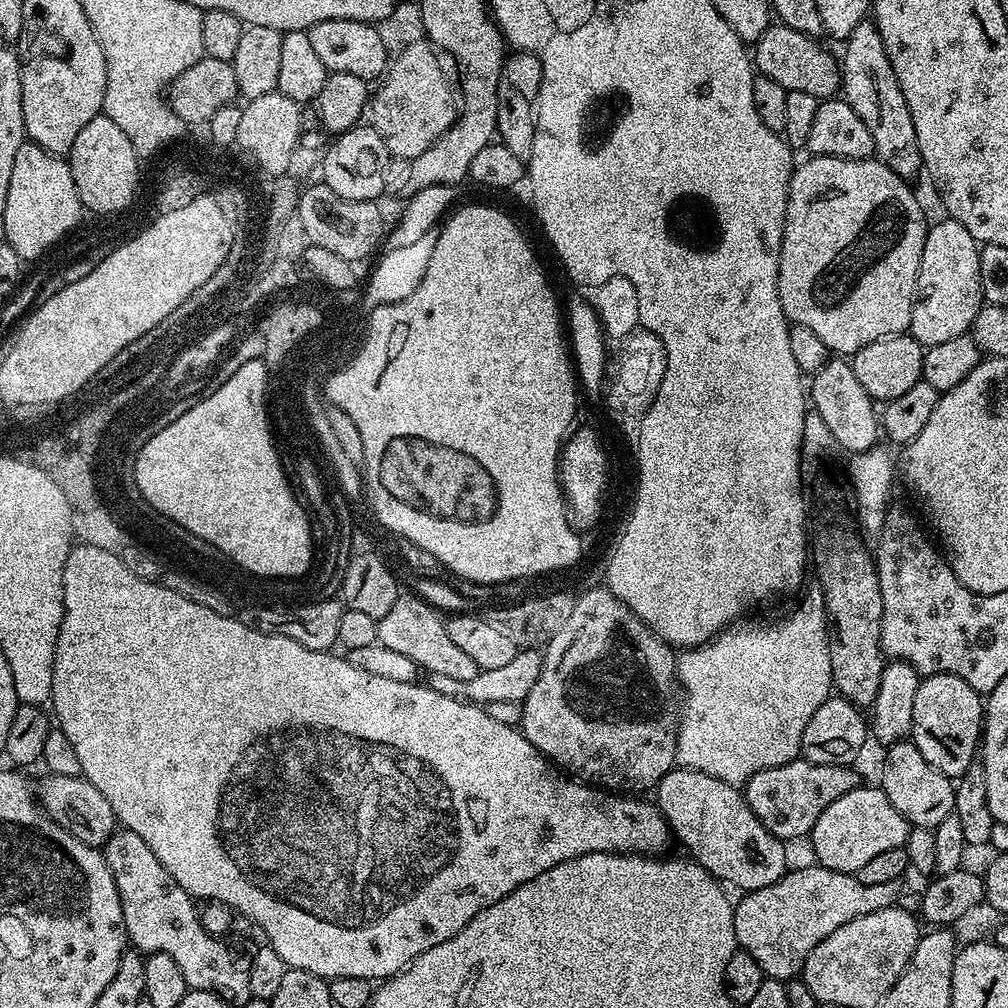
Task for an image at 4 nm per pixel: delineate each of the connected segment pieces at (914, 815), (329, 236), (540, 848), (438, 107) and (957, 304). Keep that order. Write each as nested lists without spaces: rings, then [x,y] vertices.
[[[911,739],[889,744],[885,752],[888,753],[880,764],[878,786],[886,798],[890,798],[890,806],[894,806],[894,810],[898,810],[898,814],[902,814],[911,827],[934,830],[942,818],[953,815],[955,783],[946,774],[934,770],[930,762],[926,762],[926,758],[922,758],[922,750],[918,750]]]
[[[323,182],[305,187],[300,193],[298,213],[308,243],[322,246],[322,250],[330,250],[347,260],[361,262],[360,260],[366,259],[376,247],[381,247],[386,236],[376,203],[374,200],[342,198]]]
[[[83,542],[77,543],[68,553],[66,566],[62,570],[62,594],[64,595],[64,617],[58,634],[58,646],[54,654],[54,682],[52,683],[50,704],[51,707],[56,707],[54,720],[59,731],[64,732],[66,738],[70,738],[70,746],[74,746],[74,754],[78,754],[80,775],[106,797],[106,802],[110,802],[110,806],[114,806],[117,821],[123,827],[129,828],[134,834],[138,834],[138,838],[142,838],[142,842],[146,842],[146,846],[150,846],[150,850],[154,850],[154,858],[158,858],[158,862],[162,862],[162,866],[166,866],[170,878],[174,878],[174,882],[178,882],[178,886],[182,886],[182,890],[186,890],[189,896],[193,898],[225,905],[231,908],[233,913],[240,915],[241,912],[246,919],[253,920],[251,923],[264,931],[267,947],[278,950],[278,954],[288,963],[289,968],[310,970],[314,974],[324,977],[327,981],[334,978],[366,978],[373,982],[383,982],[389,976],[403,972],[423,952],[430,950],[430,946],[438,946],[442,942],[446,942],[446,938],[454,938],[454,934],[458,934],[458,930],[462,930],[462,926],[466,926],[466,922],[470,922],[470,918],[474,918],[474,914],[486,910],[486,906],[494,906],[494,902],[498,902],[518,886],[538,878],[538,874],[542,874],[562,862],[599,852],[623,852],[638,856],[651,856],[663,853],[660,851],[667,846],[668,840],[670,841],[670,829],[666,818],[651,799],[593,788],[591,784],[561,774],[524,737],[524,733],[520,731],[519,727],[512,725],[511,728],[510,725],[495,720],[488,713],[491,711],[454,696],[438,694],[420,682],[414,684],[393,682],[386,678],[377,678],[375,674],[366,674],[366,670],[358,670],[348,663],[347,659],[340,657],[339,660],[338,657],[332,656],[336,654],[331,651],[306,650],[306,646],[298,646],[298,642],[294,642],[290,638],[262,634],[258,630],[254,630],[248,622],[237,619],[235,616],[215,613],[214,610],[199,605],[198,602],[192,601],[183,593],[168,588],[163,582],[143,580],[138,578],[138,574],[130,574],[130,570],[126,570],[123,559],[115,552],[102,550],[97,546]]]
[[[419,38],[413,44],[399,49],[391,57],[387,71],[377,85],[377,92],[370,100],[368,120],[370,126],[382,138],[389,157],[397,156],[412,161],[422,154],[422,150],[430,150],[430,146],[450,126],[456,122],[458,115],[457,105],[448,104],[448,76],[444,73],[444,64],[439,60],[437,49],[429,44],[427,39]]]
[[[943,218],[929,227],[922,246],[920,283],[922,295],[912,306],[908,332],[923,344],[925,349],[950,342],[950,338],[965,335],[971,329],[974,318],[980,313],[984,295],[980,281],[981,245],[962,226],[962,222]]]

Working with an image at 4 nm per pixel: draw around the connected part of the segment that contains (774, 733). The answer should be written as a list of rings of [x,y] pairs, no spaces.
[[[812,590],[809,596],[800,600],[800,605],[789,616],[776,620],[773,624],[759,624],[756,620],[745,619],[743,622],[729,624],[724,631],[713,636],[707,644],[699,648],[681,651],[676,658],[676,679],[682,685],[682,692],[688,697],[682,700],[682,715],[676,729],[676,750],[682,754],[682,764],[686,768],[698,768],[711,776],[730,778],[737,786],[747,784],[749,778],[758,774],[758,770],[766,770],[770,766],[782,766],[786,762],[800,756],[802,730],[806,730],[806,722],[814,718],[814,710],[822,706],[829,696],[833,695],[832,675],[830,674],[830,650],[828,649],[828,619],[824,613],[824,595],[818,590]]]

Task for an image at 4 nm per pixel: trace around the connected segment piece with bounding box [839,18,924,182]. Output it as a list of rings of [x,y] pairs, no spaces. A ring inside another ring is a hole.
[[[866,18],[854,30],[850,30],[847,40],[843,41],[844,60],[839,61],[840,75],[842,77],[842,98],[866,122],[866,130],[870,130],[874,138],[874,156],[894,174],[904,180],[915,181],[916,175],[921,175],[924,163],[922,154],[918,150],[918,134],[914,134],[914,118],[910,118],[910,106],[906,98],[902,98],[902,86],[898,86],[898,78],[894,78],[894,66],[890,66],[890,58],[886,58],[886,46],[882,46],[882,34],[878,34],[875,23]]]

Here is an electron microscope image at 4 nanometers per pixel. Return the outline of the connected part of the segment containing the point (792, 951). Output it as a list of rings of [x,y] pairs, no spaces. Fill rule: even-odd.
[[[793,867],[782,878],[778,878],[778,882],[762,886],[762,890],[744,892],[741,900],[735,901],[732,913],[737,945],[746,954],[750,954],[754,962],[758,962],[767,979],[787,982],[799,977],[803,973],[810,950],[814,950],[814,946],[818,946],[822,938],[830,938],[830,934],[834,934],[838,926],[846,926],[846,922],[854,922],[854,918],[862,918],[862,914],[874,914],[874,910],[893,907],[900,899],[902,888],[897,882],[882,882],[870,886],[867,882],[858,882],[856,875],[850,872],[811,867]]]

